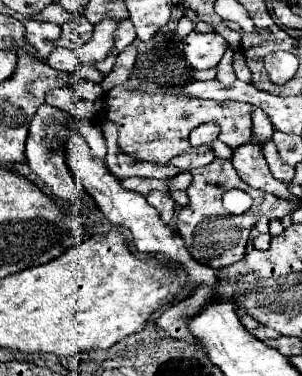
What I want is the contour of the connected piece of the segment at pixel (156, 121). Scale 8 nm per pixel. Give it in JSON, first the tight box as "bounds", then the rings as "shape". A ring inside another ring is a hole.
{"bounds":[104,34,254,164],"shape":[[[166,34],[164,40],[158,42],[148,54],[136,58],[136,70],[132,78],[104,96],[108,104],[106,116],[114,124],[118,124],[120,148],[136,160],[166,164],[172,160],[172,156],[178,156],[190,148],[189,134],[202,122],[216,122],[222,128],[220,140],[230,148],[238,148],[244,142],[248,142],[252,136],[252,112],[254,112],[250,104],[240,104],[230,100],[216,102],[216,100],[202,100],[194,96],[174,96],[172,92],[162,94],[158,100],[154,98],[154,94],[138,92],[138,84],[142,84],[142,80],[138,80],[138,68],[144,70],[144,66],[152,62],[164,62],[164,58],[174,58],[176,52],[178,52],[178,44],[174,44],[172,36]],[[154,138],[156,138],[156,150],[154,150]]]}

